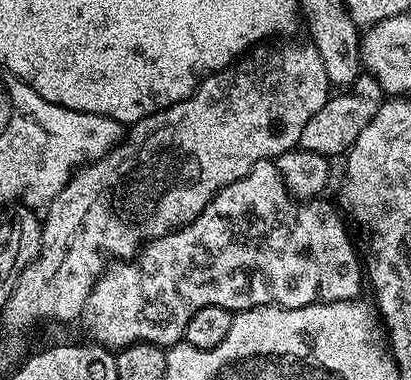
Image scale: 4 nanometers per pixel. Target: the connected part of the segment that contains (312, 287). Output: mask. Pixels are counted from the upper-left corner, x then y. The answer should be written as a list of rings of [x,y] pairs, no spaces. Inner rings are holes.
[[[270,159],[257,161],[245,177],[233,181],[229,185],[221,188],[217,194],[205,205],[203,212],[195,218],[192,223],[187,223],[184,227],[178,227],[175,231],[170,231],[168,235],[163,235],[159,239],[152,239],[133,261],[115,261],[104,270],[99,276],[99,280],[93,285],[89,297],[83,306],[81,323],[87,326],[87,331],[96,344],[108,349],[122,349],[134,343],[152,343],[164,349],[170,349],[180,342],[187,334],[189,321],[193,321],[193,313],[199,312],[206,307],[220,307],[232,313],[241,311],[251,311],[254,307],[270,307],[278,305],[280,307],[304,307],[320,299],[325,303],[336,303],[346,299],[358,300],[359,294],[363,291],[363,281],[365,285],[365,267],[359,264],[359,259],[355,256],[355,247],[351,244],[351,235],[347,232],[347,227],[343,224],[343,219],[339,216],[339,211],[331,203],[326,203],[326,198],[309,199],[300,201],[294,199],[287,192],[287,186],[283,183],[281,173],[276,169],[274,162]]]

